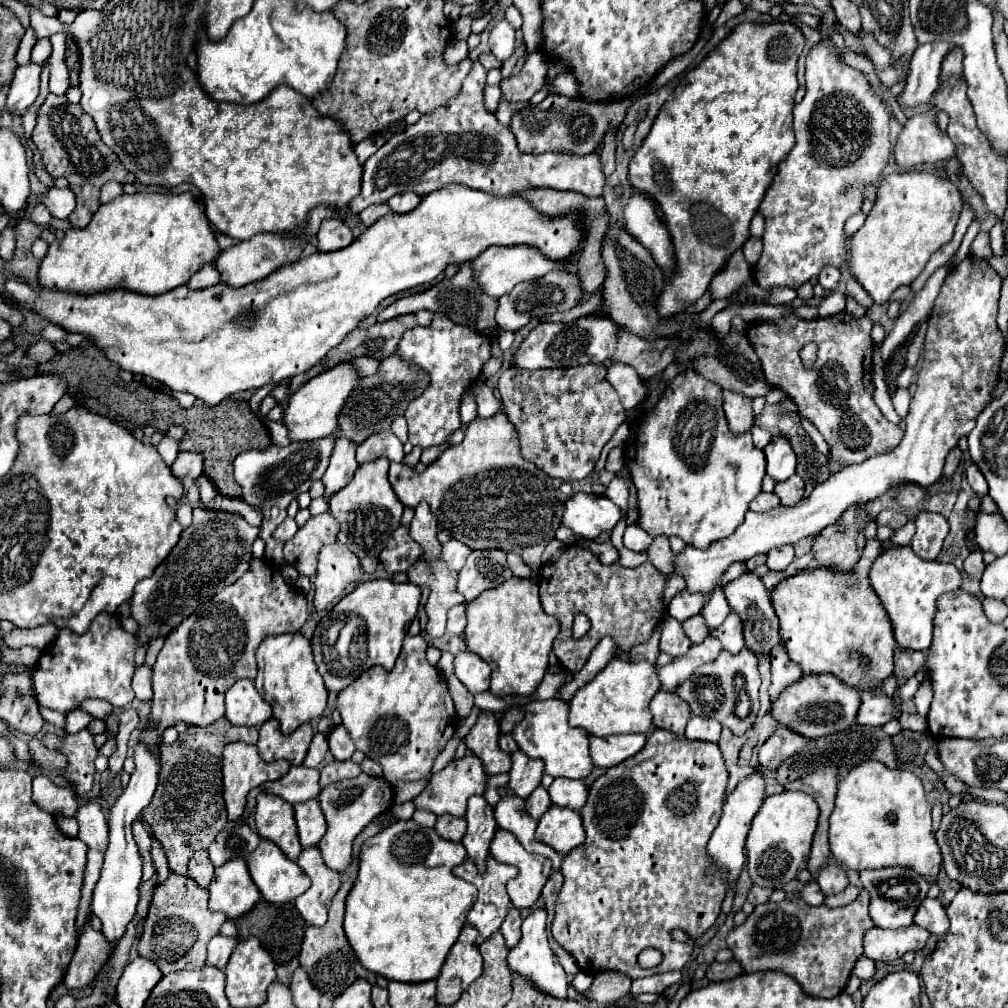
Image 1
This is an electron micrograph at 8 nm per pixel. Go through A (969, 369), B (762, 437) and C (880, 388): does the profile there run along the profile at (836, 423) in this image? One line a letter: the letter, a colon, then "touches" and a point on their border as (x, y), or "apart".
A: touches (869, 457)
B: apart
C: touches (873, 391)

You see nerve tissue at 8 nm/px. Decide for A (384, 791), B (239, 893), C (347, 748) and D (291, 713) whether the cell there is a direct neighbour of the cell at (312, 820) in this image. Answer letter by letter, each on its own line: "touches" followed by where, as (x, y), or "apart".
A: touches (325, 820)
B: apart
C: apart
D: apart

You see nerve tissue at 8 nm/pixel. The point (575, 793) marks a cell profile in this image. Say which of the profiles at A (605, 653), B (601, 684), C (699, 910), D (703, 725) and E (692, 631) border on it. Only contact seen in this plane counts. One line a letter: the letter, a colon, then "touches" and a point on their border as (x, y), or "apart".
A: apart
B: apart
C: touches (586, 799)
D: apart
E: apart

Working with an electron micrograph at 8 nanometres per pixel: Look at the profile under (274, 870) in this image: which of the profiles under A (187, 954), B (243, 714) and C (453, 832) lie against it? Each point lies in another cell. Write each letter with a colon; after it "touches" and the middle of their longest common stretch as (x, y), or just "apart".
A: apart
B: apart
C: apart

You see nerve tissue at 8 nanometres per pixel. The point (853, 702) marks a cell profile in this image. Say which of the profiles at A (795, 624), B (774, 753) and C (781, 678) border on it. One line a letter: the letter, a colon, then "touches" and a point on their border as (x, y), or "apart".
A: touches (834, 676)
B: touches (795, 730)
C: touches (787, 687)

